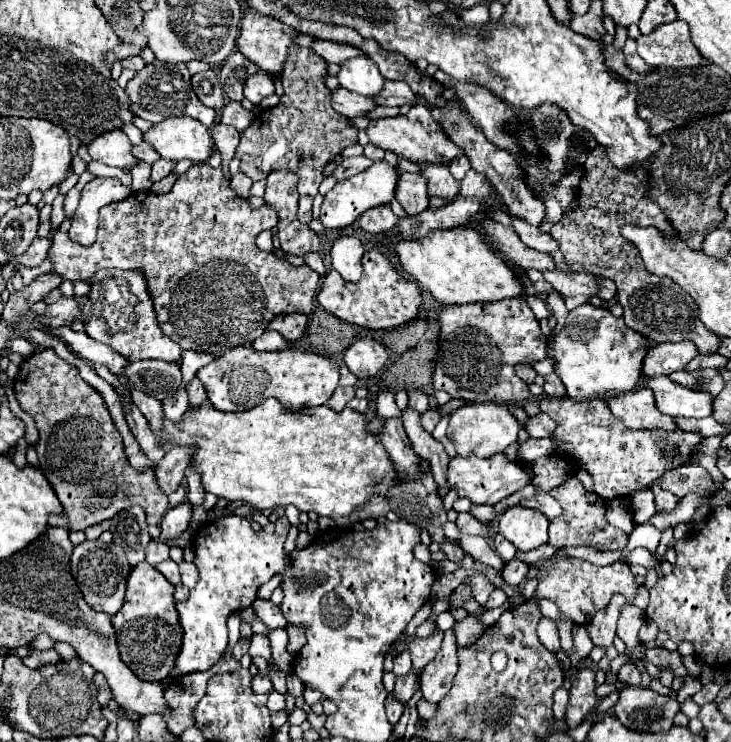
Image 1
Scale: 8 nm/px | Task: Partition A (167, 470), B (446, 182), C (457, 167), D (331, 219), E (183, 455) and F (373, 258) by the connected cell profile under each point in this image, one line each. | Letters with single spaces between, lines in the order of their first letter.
A E
B
C
D
F

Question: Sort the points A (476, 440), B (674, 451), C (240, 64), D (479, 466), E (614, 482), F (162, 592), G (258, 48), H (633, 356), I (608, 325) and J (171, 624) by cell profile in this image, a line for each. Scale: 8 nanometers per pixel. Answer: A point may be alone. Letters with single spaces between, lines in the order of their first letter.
A
B E
C
D
F J
G
H I

